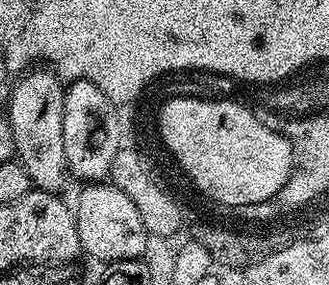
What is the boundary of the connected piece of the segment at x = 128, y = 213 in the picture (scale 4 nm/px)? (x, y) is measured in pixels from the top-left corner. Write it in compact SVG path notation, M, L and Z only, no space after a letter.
M111 183L85 184L79 190L78 211L74 216L80 247L85 254L89 253L90 256L97 257L98 260L104 261L103 263L134 261L145 256L148 233L142 227L142 219L134 208L134 203L130 203L130 199L126 199L126 195L122 195L122 191L118 191L118 187L114 187Z

